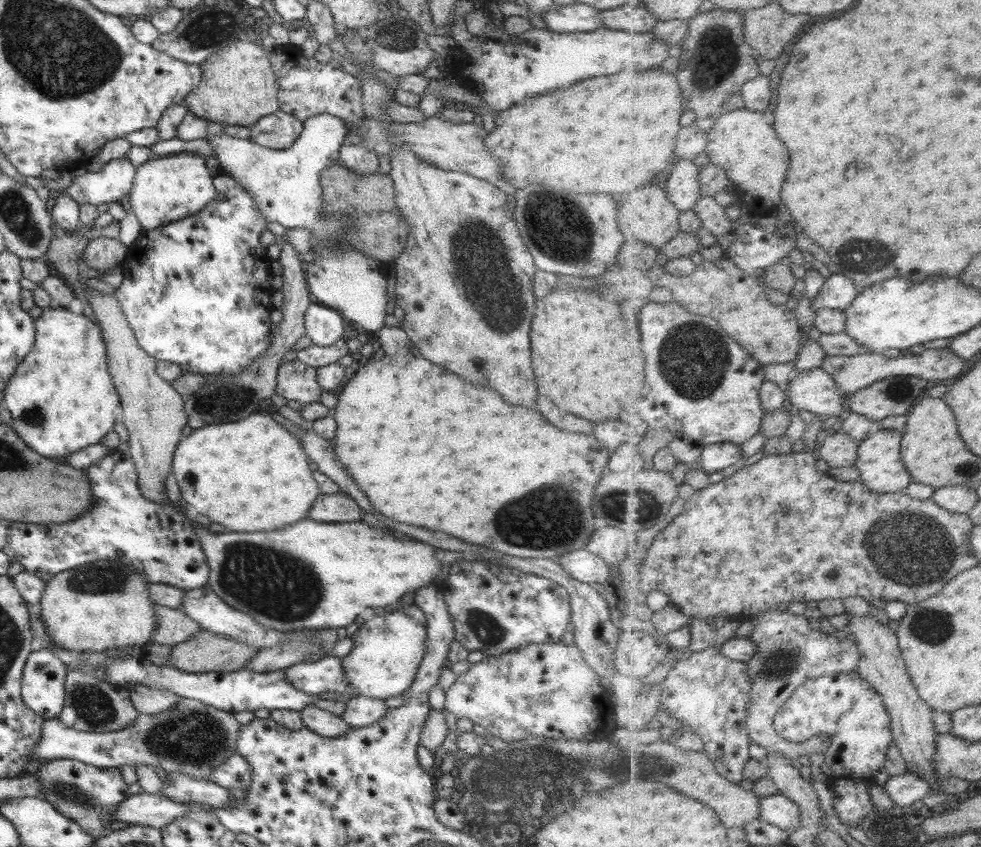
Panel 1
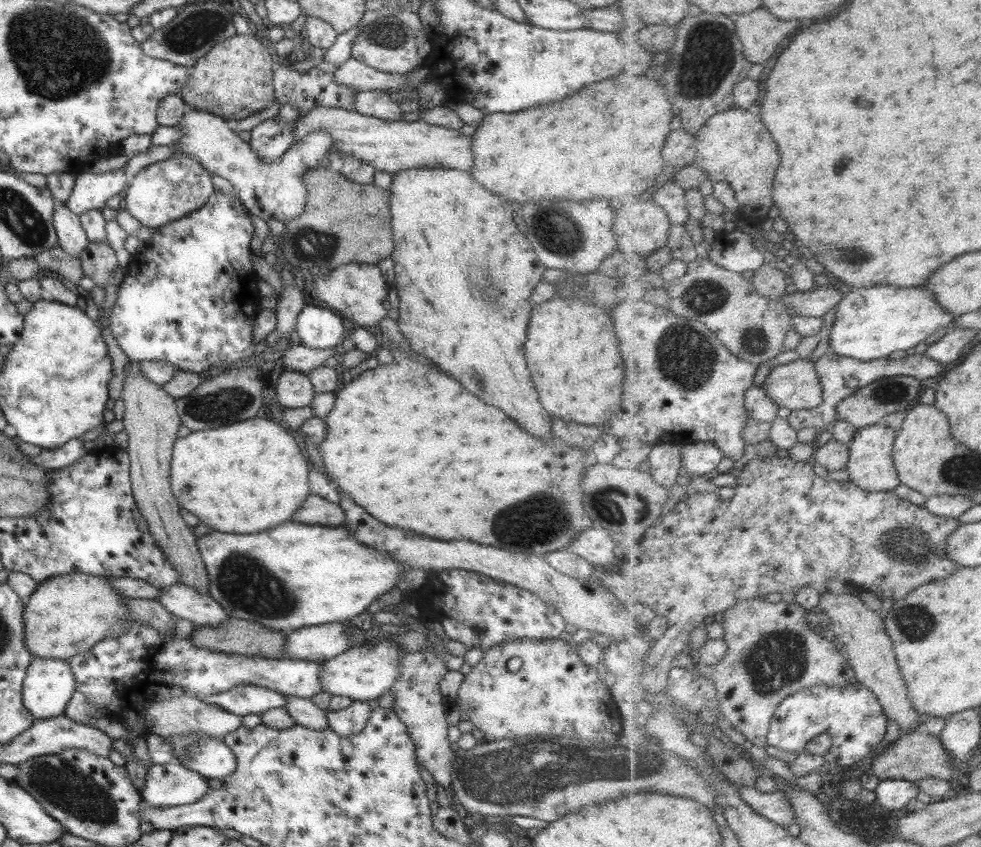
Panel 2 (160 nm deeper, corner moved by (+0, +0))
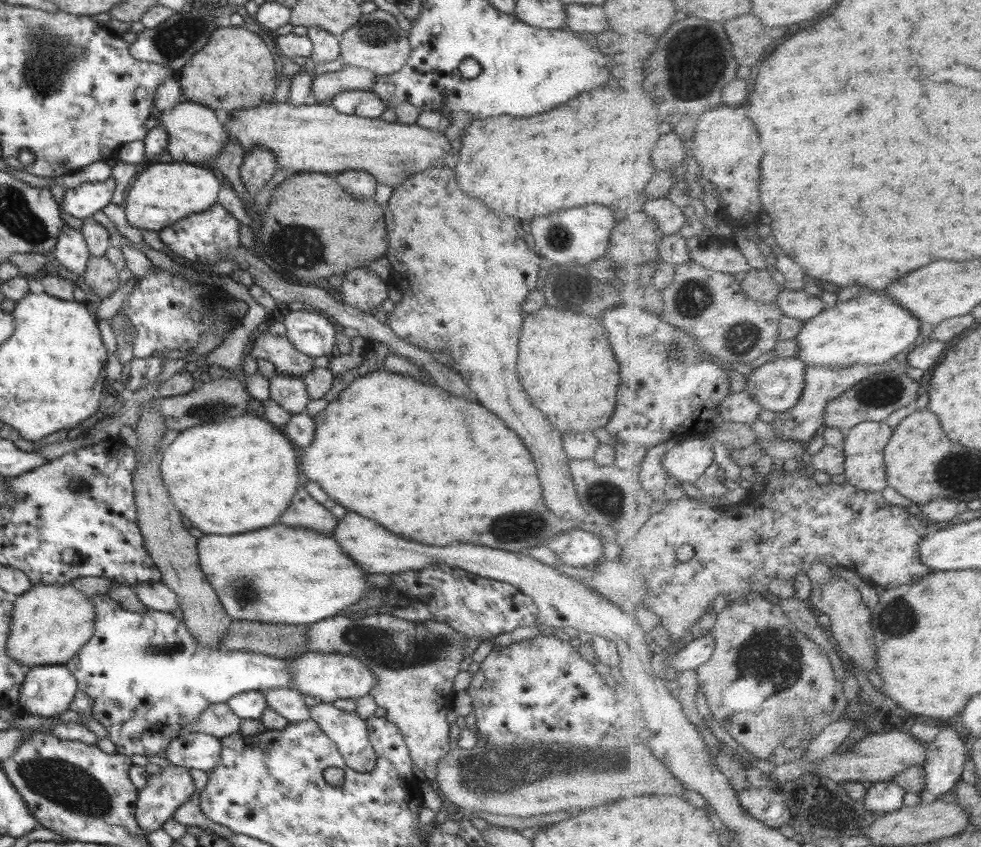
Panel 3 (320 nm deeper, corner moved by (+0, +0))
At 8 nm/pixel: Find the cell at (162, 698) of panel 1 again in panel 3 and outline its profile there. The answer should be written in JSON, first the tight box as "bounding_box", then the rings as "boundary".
{"bounding_box":[179,703,239,738],"boundary":[[[227,703],[210,704],[197,718],[180,728],[179,733],[202,732],[215,738],[223,738],[238,732],[239,717],[231,712]]]}

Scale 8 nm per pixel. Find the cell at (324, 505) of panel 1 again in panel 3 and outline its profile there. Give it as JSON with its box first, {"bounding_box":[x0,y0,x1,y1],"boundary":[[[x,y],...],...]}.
{"bounding_box":[277,490,338,535],"boundary":[[[297,490],[289,508],[277,518],[279,524],[285,526],[301,526],[315,532],[331,535],[338,523],[337,519],[315,500],[311,500],[305,490]]]}

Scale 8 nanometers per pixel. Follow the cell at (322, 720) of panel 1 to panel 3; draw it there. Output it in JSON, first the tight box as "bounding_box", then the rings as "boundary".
{"bounding_box":[262,688,309,723],"boundary":[[[269,688],[262,690],[267,708],[282,716],[289,723],[309,720],[308,707],[303,703],[303,695],[289,688]]]}

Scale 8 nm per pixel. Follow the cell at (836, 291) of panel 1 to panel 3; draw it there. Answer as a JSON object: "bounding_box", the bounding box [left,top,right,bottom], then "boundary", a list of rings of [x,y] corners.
{"bounding_box":[777,289,827,321],"boundary":[[[783,289],[778,296],[777,303],[787,317],[803,321],[814,319],[827,308],[821,297],[817,298],[817,296],[809,295],[803,289],[798,291]]]}

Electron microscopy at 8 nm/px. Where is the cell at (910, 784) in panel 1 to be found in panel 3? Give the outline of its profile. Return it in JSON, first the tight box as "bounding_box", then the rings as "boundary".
{"bounding_box":[861,781,907,814],"boundary":[[[881,781],[873,783],[861,801],[869,810],[886,814],[903,807],[905,794],[907,791],[896,782]]]}

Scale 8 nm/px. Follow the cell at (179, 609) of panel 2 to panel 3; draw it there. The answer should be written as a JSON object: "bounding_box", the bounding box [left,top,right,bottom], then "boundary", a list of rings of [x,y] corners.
{"bounding_box":[131,581,179,613],"boundary":[[[160,581],[151,584],[149,582],[147,584],[135,584],[131,588],[145,609],[171,613],[179,608],[175,594]]]}

